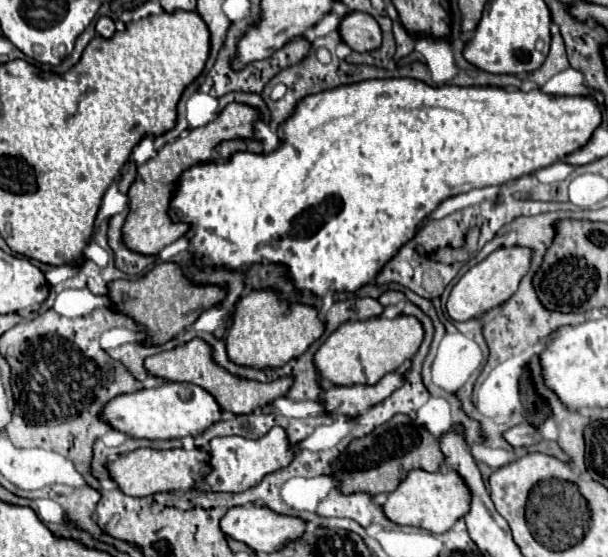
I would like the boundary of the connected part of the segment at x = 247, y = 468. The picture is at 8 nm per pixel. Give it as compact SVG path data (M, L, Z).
M273 427L263 439L239 439L239 437L215 437L209 441L209 465L211 471L195 485L195 489L213 491L213 493L241 493L277 469L283 469L293 459L293 447L287 443L281 427Z

